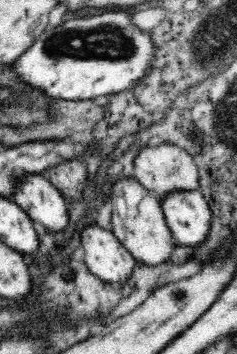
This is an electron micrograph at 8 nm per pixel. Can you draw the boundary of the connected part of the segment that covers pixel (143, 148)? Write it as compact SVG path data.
M145 142L140 144L137 156L133 161L133 177L160 199L174 191L199 189L199 171L192 156L182 147L170 144L170 142L156 145L149 145Z

